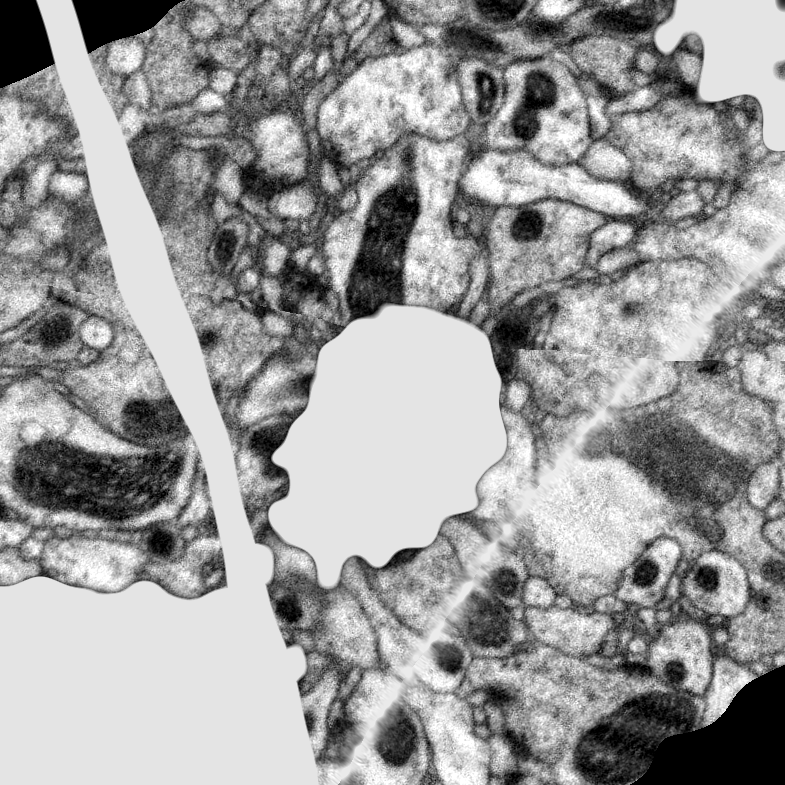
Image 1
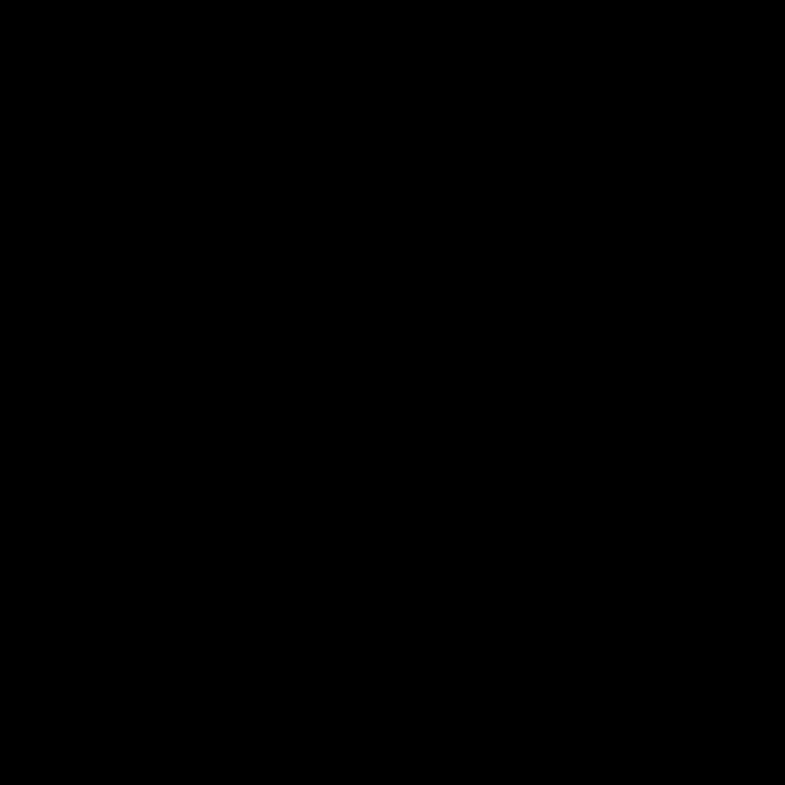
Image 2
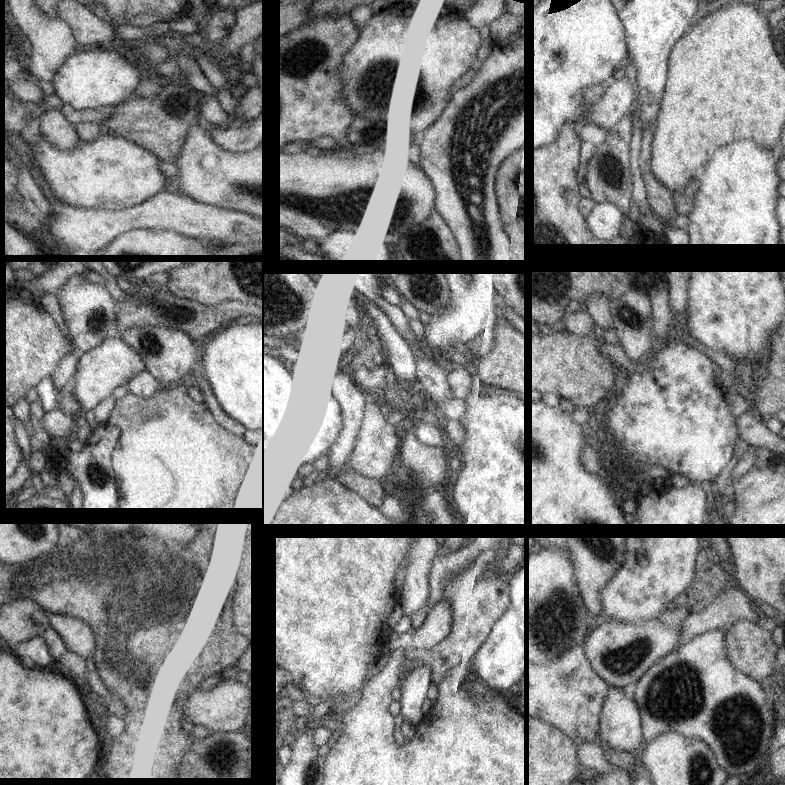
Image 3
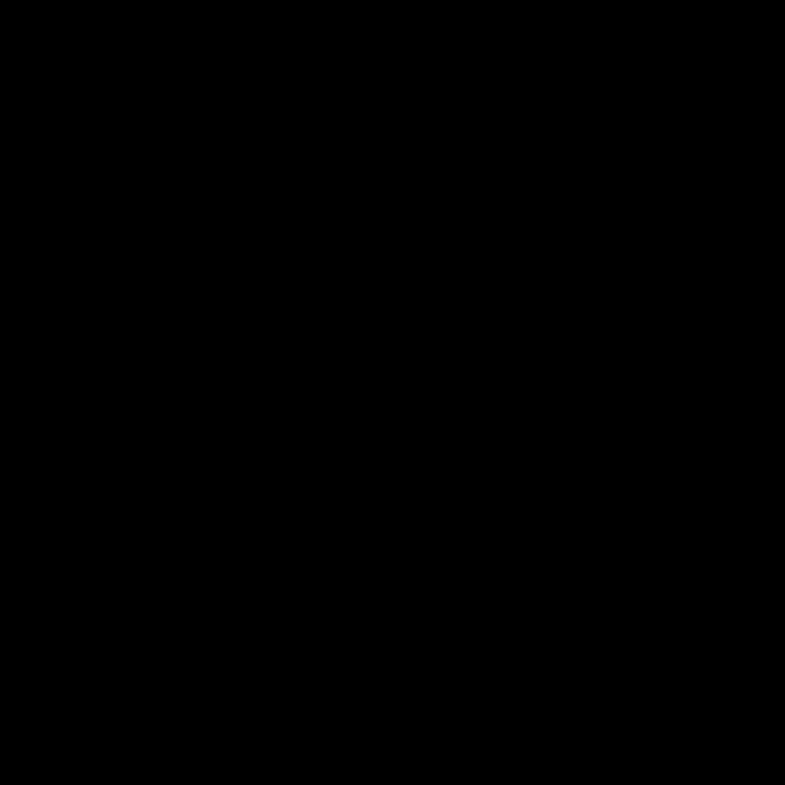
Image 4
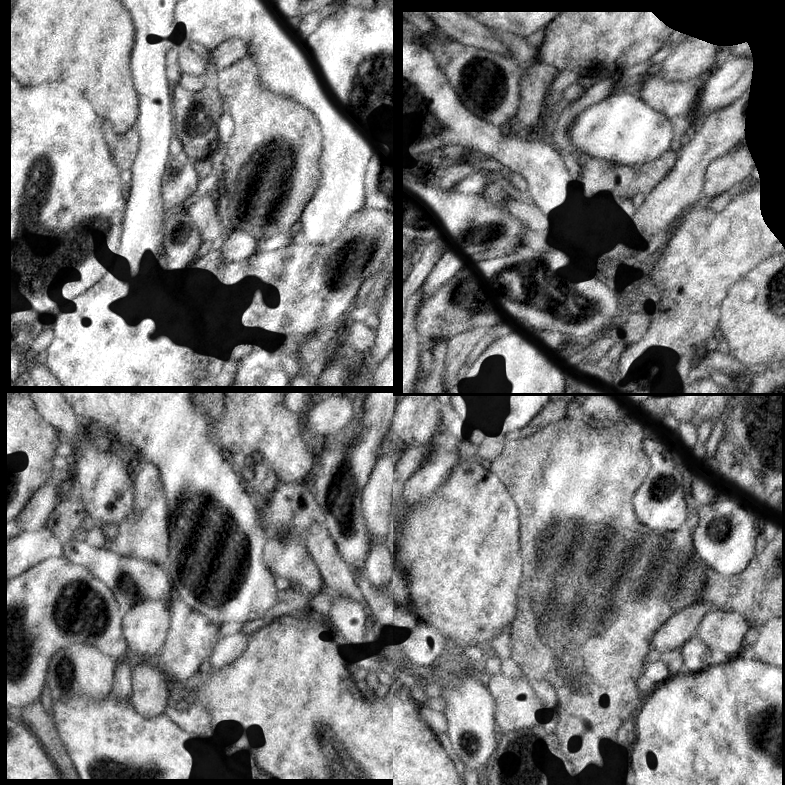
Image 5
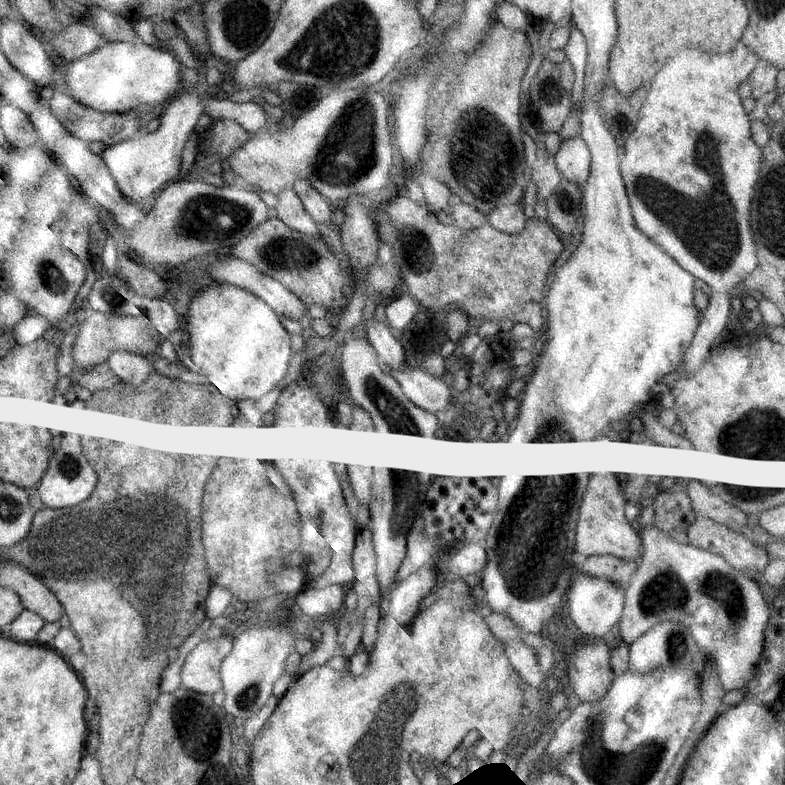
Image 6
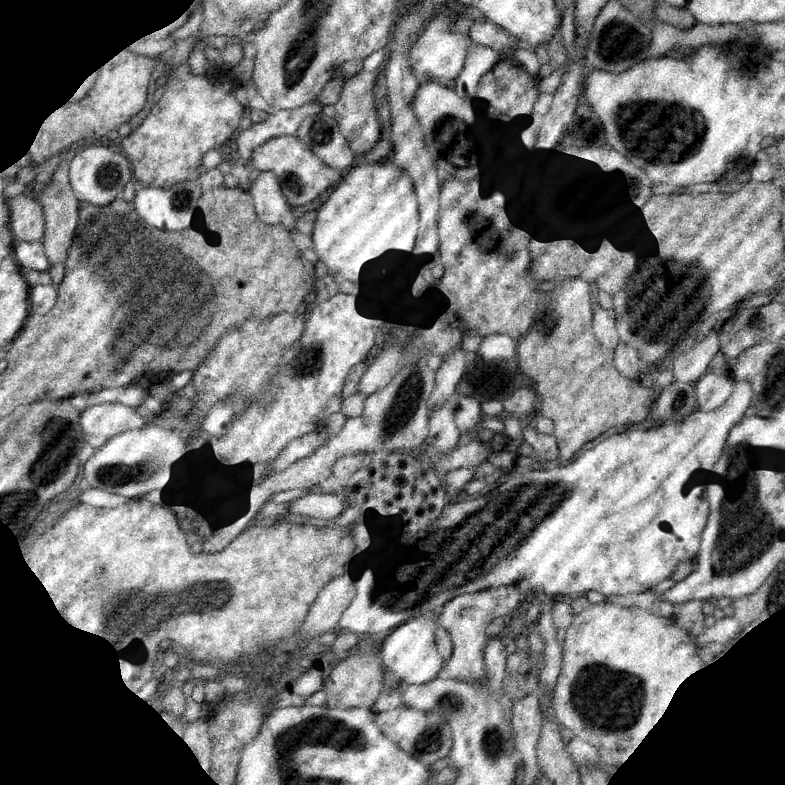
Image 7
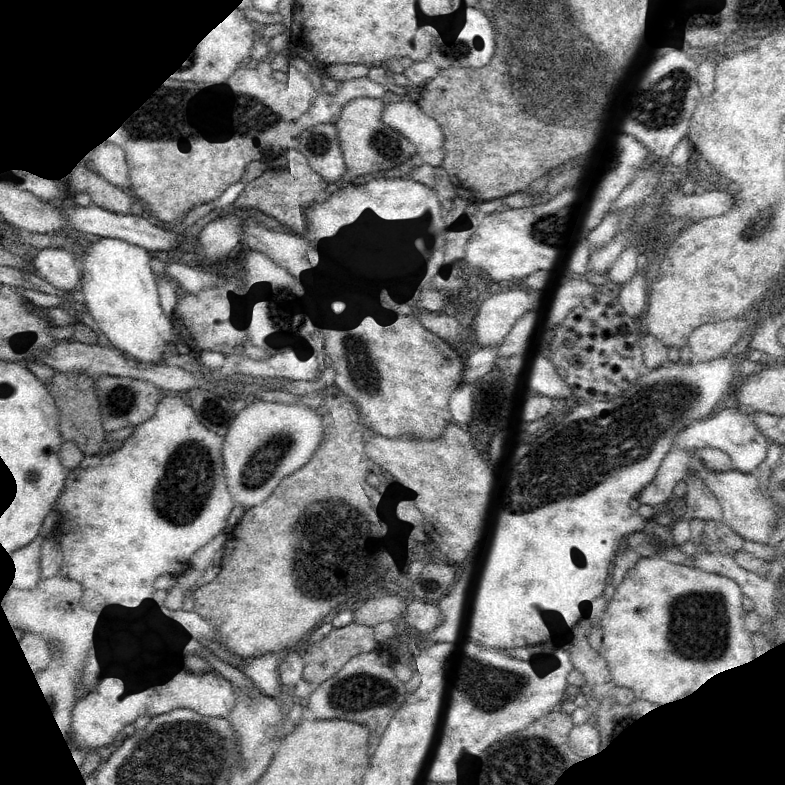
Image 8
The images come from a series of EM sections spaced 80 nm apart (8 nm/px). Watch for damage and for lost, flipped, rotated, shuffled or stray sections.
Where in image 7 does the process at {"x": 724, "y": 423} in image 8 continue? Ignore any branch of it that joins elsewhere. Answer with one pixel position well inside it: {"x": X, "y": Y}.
{"x": 408, "y": 652}

